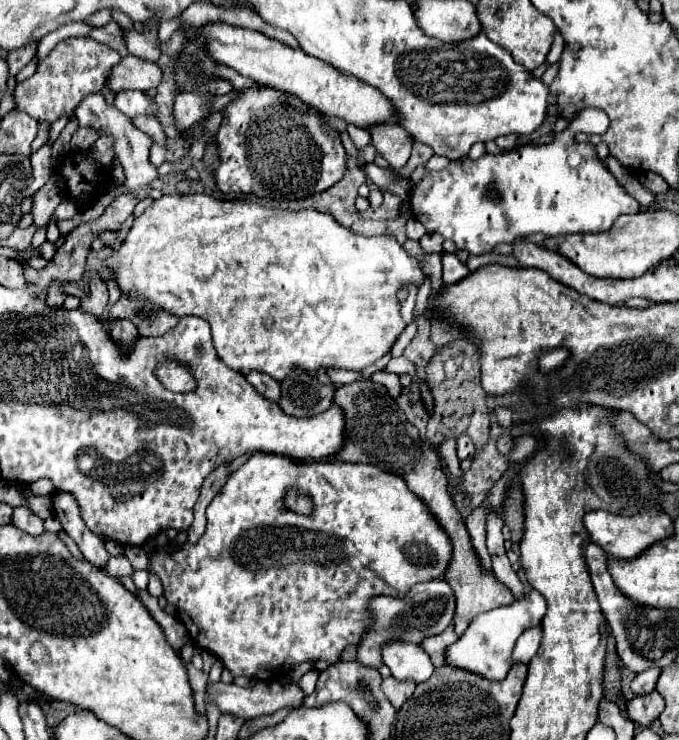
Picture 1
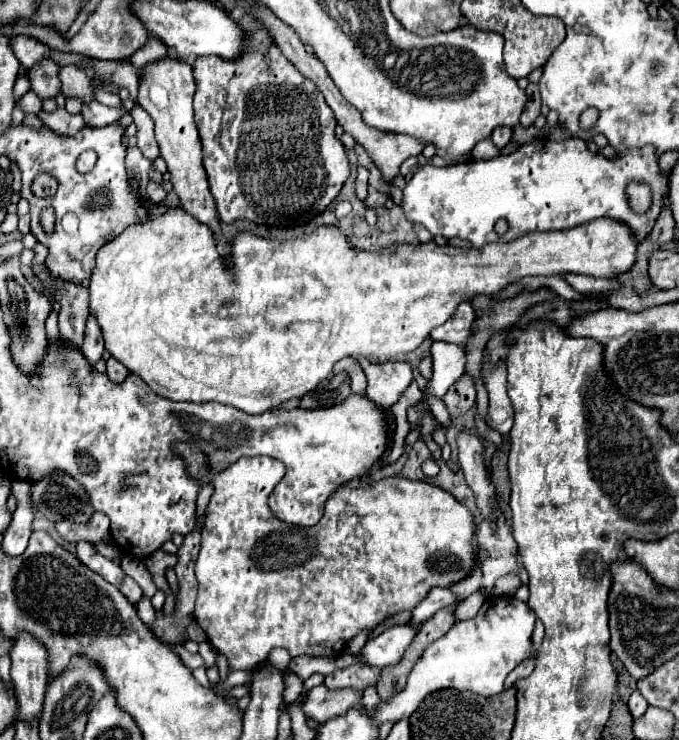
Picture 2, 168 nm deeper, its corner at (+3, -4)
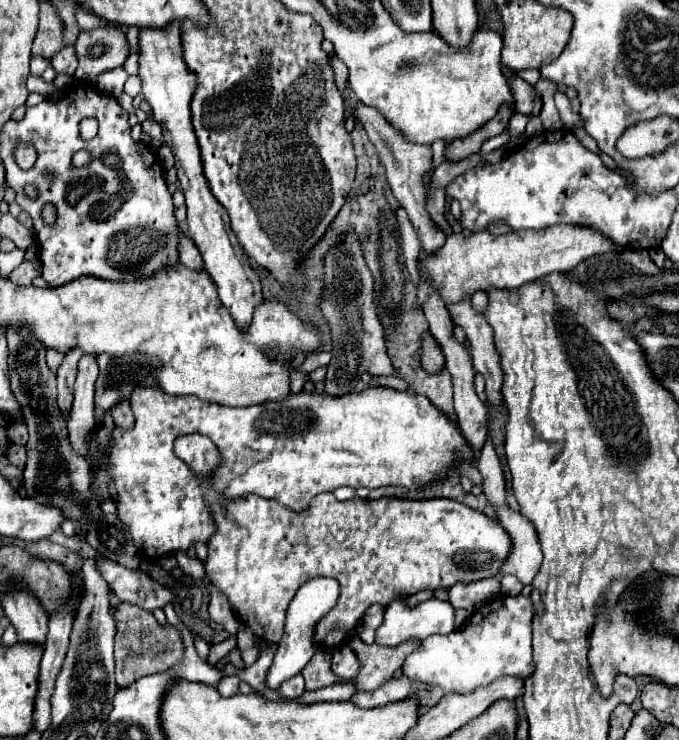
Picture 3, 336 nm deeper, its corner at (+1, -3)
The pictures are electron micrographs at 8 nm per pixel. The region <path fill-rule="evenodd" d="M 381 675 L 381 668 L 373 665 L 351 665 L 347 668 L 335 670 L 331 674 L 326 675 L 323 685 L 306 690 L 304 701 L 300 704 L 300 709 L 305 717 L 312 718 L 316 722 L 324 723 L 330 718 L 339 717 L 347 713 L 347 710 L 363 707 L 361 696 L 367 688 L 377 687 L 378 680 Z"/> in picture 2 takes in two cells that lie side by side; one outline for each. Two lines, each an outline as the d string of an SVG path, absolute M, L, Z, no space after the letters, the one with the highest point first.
M351 665L326 675L323 686L328 690L351 689L363 693L367 688L377 687L381 668L373 665Z
M318 685L306 690L305 693L300 709L305 717L312 718L319 723L339 717L347 713L349 709L363 707L362 694L351 689L330 691L323 685Z

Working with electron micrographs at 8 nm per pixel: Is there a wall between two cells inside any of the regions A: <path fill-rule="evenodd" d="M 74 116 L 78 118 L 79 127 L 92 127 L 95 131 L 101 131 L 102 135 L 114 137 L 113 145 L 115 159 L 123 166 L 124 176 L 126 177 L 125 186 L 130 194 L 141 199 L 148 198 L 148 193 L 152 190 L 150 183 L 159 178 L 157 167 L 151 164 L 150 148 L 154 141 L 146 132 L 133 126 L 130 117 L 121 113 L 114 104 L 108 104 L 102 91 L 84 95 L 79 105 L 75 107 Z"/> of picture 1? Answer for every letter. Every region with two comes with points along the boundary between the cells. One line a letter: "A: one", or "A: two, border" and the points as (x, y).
A: one

